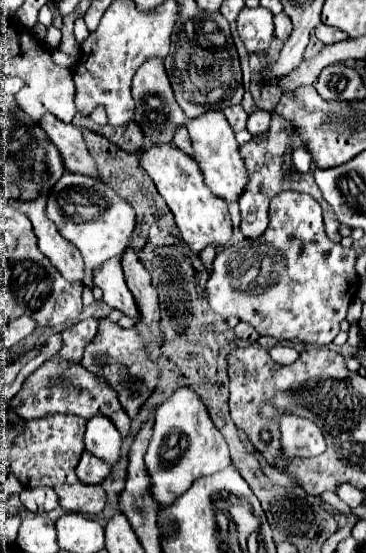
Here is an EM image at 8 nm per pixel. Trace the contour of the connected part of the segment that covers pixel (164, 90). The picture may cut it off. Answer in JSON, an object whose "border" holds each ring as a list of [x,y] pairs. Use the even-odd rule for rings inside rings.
{"border":[[[146,59],[138,67],[138,71],[134,75],[134,83],[132,83],[132,97],[134,97],[134,103],[136,103],[134,119],[142,127],[144,135],[148,135],[154,143],[172,141],[174,129],[180,127],[182,123],[186,123],[184,111],[174,101],[174,93],[172,93],[172,87],[168,83],[168,75],[164,71],[162,59]]]}

